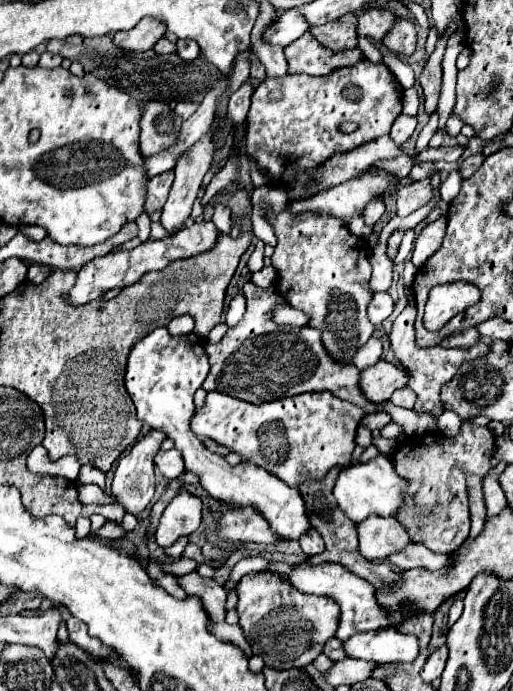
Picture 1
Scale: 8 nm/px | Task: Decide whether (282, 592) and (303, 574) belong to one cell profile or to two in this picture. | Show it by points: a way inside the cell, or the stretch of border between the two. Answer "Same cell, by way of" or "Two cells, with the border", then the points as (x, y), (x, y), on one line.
Two cells, with the border (267, 570), (278, 576), (281, 580), (288, 582), (294, 589), (302, 593), (333, 599), (339, 605), (339, 621), (335, 636)

